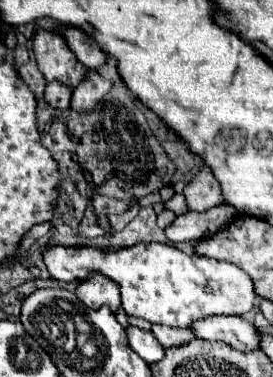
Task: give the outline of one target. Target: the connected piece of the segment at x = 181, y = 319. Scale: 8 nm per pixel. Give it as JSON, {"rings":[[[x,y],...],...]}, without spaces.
{"rings":[[[138,243],[116,253],[102,253],[92,247],[48,247],[42,253],[44,265],[58,281],[84,281],[92,271],[100,271],[118,283],[124,297],[126,315],[142,317],[168,327],[188,327],[206,315],[244,315],[256,303],[252,279],[232,263],[188,257],[180,249],[162,243]]]}

